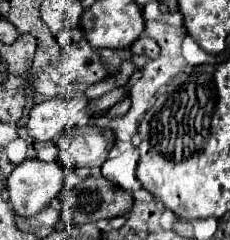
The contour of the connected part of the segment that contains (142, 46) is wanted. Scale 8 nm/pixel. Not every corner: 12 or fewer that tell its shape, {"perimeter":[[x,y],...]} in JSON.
{"perimeter":[[141,36],[133,46],[133,54],[145,54],[151,60],[159,56],[155,40]]}

